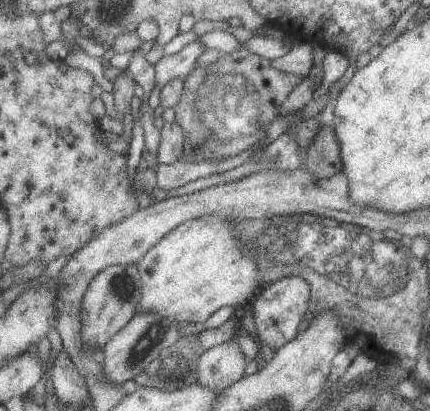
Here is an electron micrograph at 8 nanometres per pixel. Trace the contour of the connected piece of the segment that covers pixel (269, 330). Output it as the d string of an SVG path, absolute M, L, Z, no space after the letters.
M299 275L282 276L280 279L268 281L251 297L248 306L254 320L257 343L273 350L284 346L298 334L298 322L302 320L308 308L310 286Z

